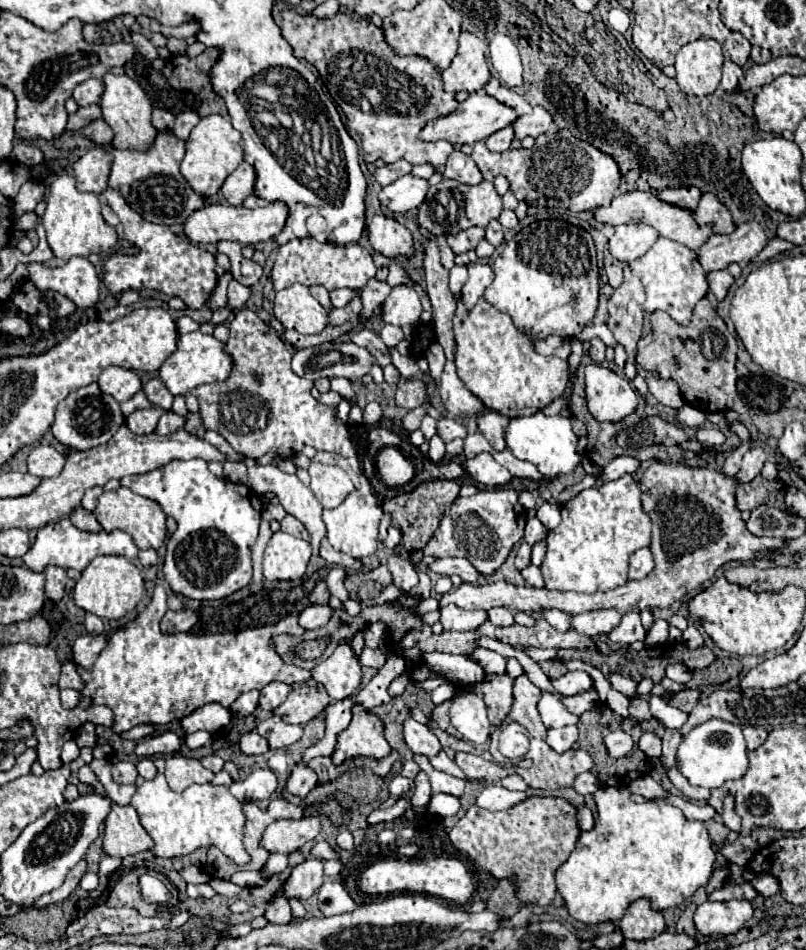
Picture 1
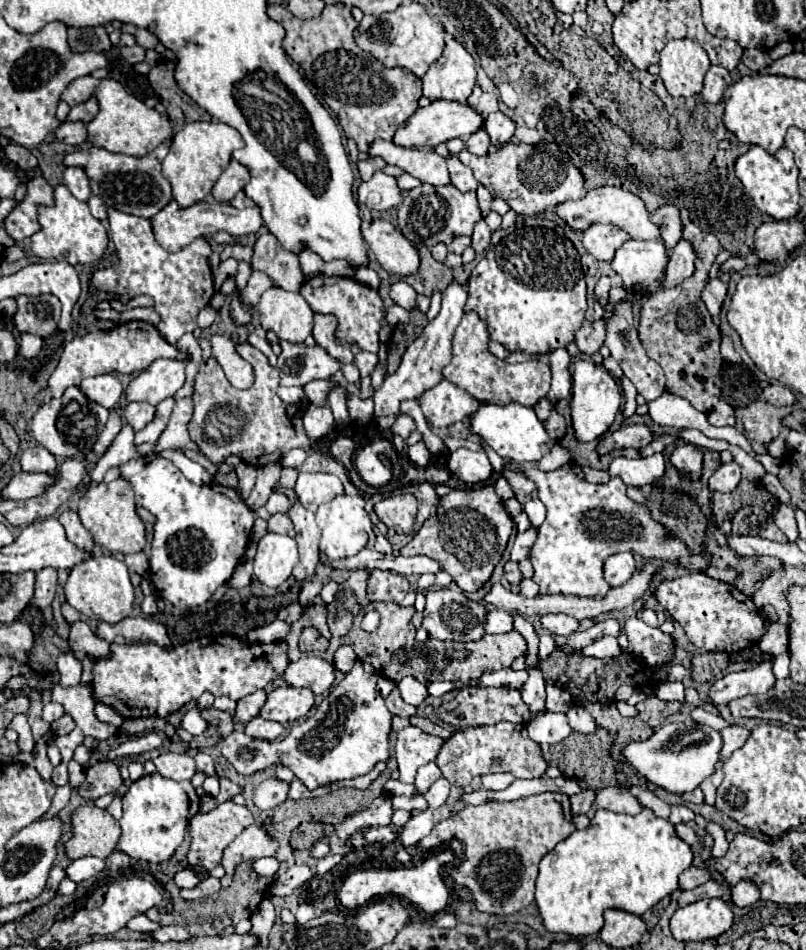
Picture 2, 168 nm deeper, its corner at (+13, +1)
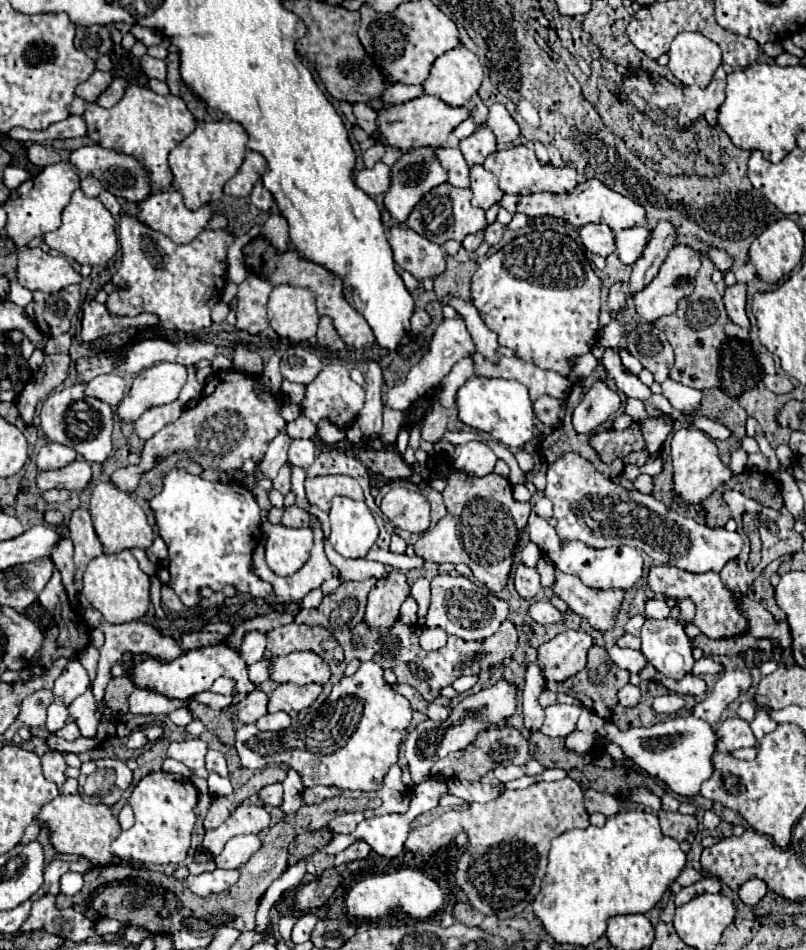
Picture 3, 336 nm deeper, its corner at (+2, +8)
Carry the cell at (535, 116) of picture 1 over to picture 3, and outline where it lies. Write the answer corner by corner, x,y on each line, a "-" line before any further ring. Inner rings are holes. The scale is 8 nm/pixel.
499,103
491,105
485,125
495,133
497,143
501,143
501,145
509,145
511,141
515,141
519,137
519,125
513,121
513,117
505,109
505,105
499,105

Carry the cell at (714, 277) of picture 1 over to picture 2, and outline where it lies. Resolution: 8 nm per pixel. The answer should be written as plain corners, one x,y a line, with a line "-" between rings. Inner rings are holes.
718,278
710,280
710,282
706,284
704,292
702,292
702,300
704,300
708,312
710,312
714,318
720,316
720,308
722,308
722,304
724,304
726,292
728,292
728,284
724,284
724,282
718,280

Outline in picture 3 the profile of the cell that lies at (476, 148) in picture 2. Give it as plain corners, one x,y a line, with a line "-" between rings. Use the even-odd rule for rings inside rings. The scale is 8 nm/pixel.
481,125
471,137
459,143
459,149
467,161
467,165
481,165
487,155
495,151
495,135
487,125

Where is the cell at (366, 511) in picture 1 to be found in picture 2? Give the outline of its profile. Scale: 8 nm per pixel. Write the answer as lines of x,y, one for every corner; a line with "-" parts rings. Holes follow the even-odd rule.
336,496
332,502
326,502
318,508
316,512
316,522
322,530
322,538
320,538
320,550
330,558
330,560
338,560
338,558
348,558
358,554
366,542
368,542
368,534
372,530
372,522
368,512
364,510
364,500
360,496

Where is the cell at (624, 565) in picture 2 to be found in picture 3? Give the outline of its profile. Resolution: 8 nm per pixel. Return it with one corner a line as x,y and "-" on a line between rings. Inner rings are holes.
531,513
527,529
529,529
531,541
535,541
539,545
539,549
545,551
545,555
553,561
553,565
559,571
579,575
583,579
583,583
587,583
589,587
595,587
595,589
617,587
617,589
627,591
643,575
643,557
633,547
607,547
603,551
595,551
595,549
587,547
585,543
575,543
575,541
561,545
559,539
557,539
555,529
545,519
541,519
537,513

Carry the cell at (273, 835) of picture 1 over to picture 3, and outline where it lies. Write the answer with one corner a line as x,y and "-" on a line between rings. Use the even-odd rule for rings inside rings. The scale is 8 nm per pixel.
237,835
235,839
229,839
223,853
215,857
218,868
239,869
247,859
261,847
259,835

